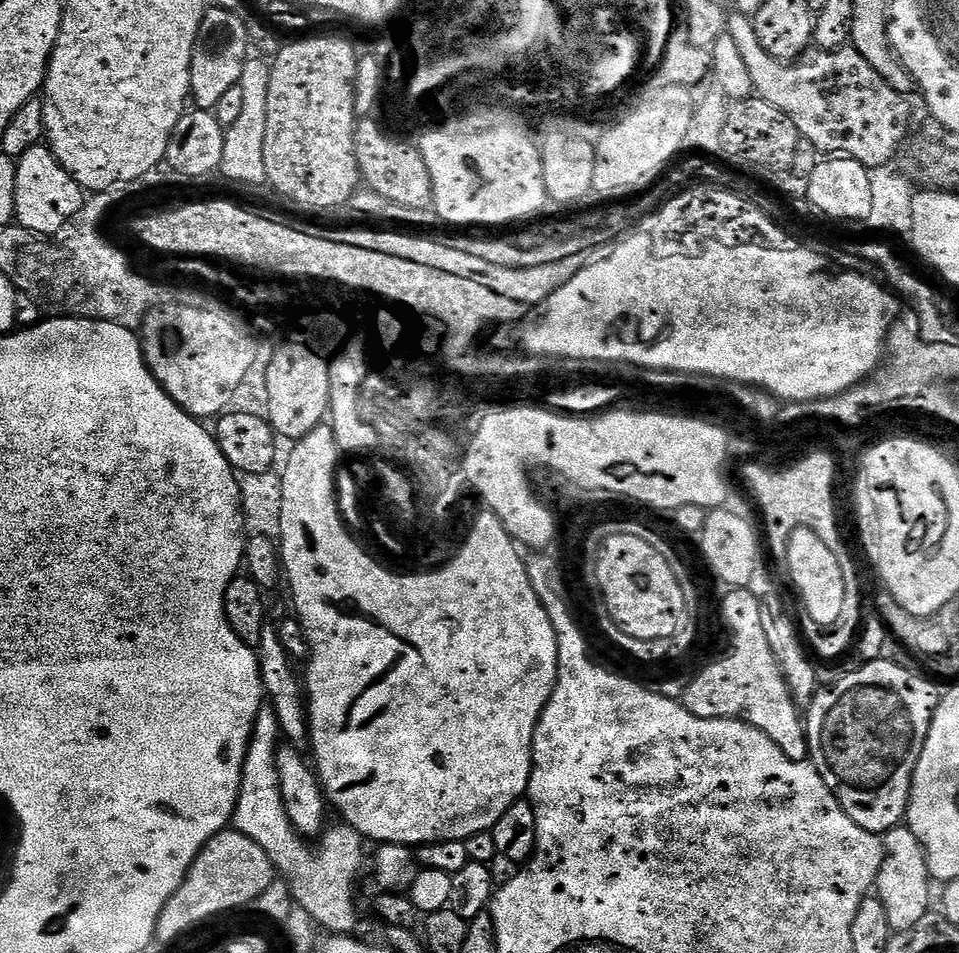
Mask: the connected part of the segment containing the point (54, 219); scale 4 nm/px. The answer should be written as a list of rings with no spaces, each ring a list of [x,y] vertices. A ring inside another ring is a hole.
[[[31,147],[18,157],[15,223],[19,227],[36,232],[39,236],[55,237],[63,233],[77,219],[75,216],[84,206],[86,208],[85,189],[81,188],[77,180],[60,165],[51,148]]]

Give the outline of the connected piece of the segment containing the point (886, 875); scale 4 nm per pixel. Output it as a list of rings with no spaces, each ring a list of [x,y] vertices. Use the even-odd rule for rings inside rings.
[[[897,826],[885,833],[883,864],[876,875],[874,892],[880,895],[880,904],[888,916],[901,916],[904,922],[916,924],[929,915],[928,903],[932,900],[932,888],[928,885],[930,869],[924,850],[907,826]]]

